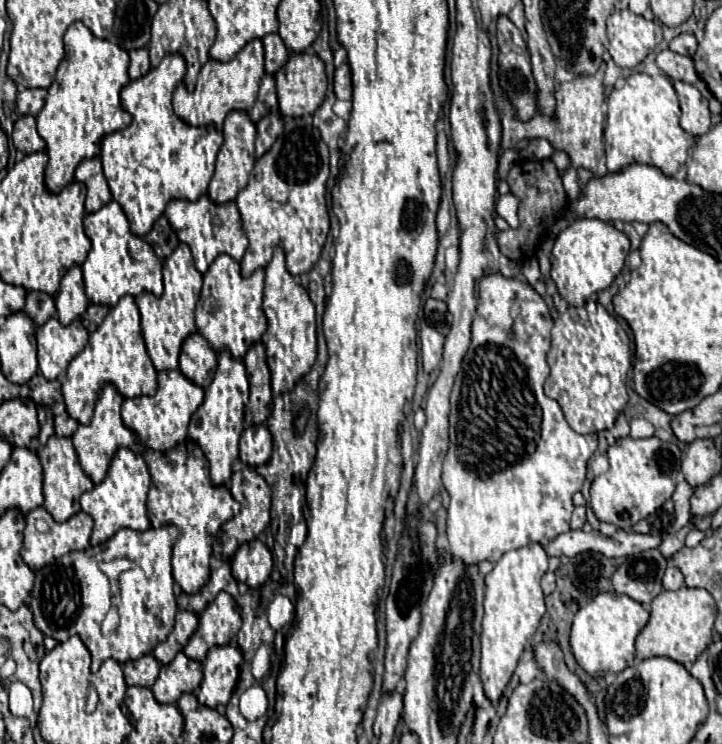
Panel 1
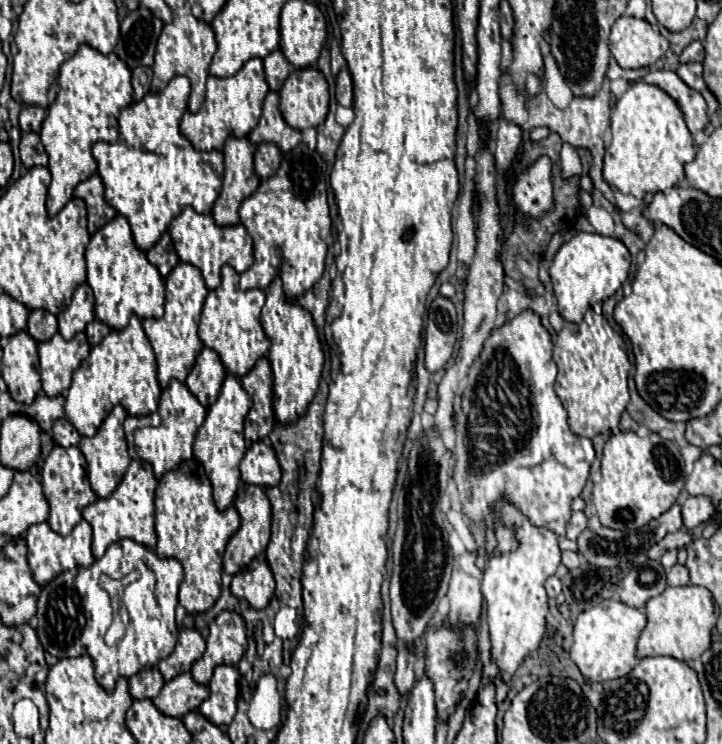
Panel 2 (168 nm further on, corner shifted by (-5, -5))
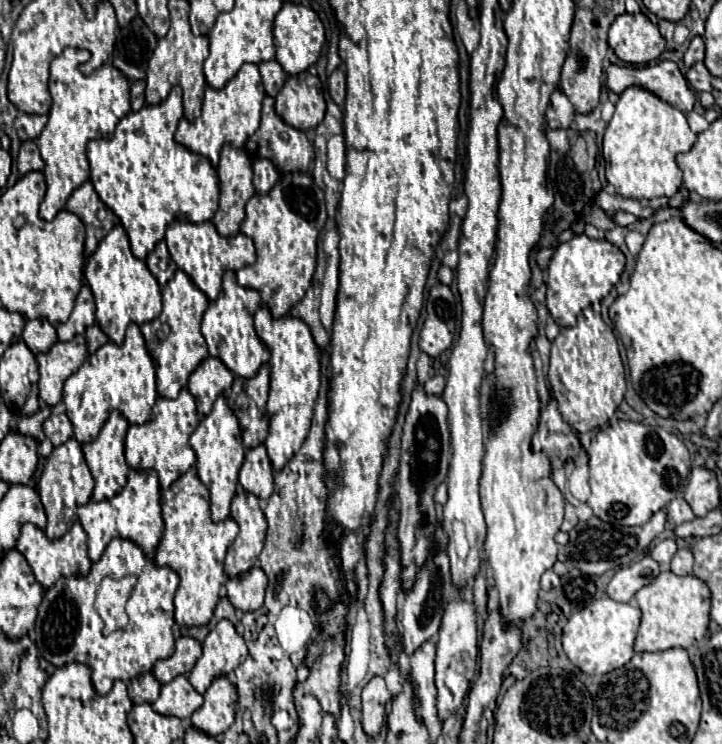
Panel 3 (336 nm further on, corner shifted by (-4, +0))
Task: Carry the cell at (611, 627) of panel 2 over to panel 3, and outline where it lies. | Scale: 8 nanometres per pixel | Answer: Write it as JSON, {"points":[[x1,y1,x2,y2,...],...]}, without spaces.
{"points":[[605,595,569,617,563,629,563,651,569,661,587,675,609,673,611,669,619,669,631,661,639,621,641,609,635,603,619,603]]}

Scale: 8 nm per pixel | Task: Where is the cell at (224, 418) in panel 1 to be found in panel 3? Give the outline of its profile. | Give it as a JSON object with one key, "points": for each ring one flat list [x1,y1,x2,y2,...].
{"points":[[225,395,217,397,213,411,207,417,203,417,203,421,193,431,189,443,197,455,199,479,205,483,205,487,211,493,211,517,213,517,213,521,223,521,229,517,229,505,235,495,237,475,239,475,239,469,241,469,241,463,245,457,245,447,241,441,241,427,239,427,239,421,237,421,233,409,229,407]]}

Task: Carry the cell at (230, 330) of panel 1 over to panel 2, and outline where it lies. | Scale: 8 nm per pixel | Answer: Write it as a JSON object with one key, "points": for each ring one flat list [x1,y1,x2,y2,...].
{"points":[[224,266,222,268,222,284,218,286,218,290,208,292,206,304,202,308,202,318,200,318,200,340,204,346,212,348,222,364,226,366,226,370,236,376,242,378,246,376,258,358,268,356,270,350,270,340,262,330,260,324,260,310,264,306,266,294,264,290,240,290,238,286,238,274,234,268]]}

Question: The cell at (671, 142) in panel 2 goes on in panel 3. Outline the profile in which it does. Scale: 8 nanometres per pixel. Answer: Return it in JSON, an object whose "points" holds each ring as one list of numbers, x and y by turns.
{"points":[[627,87,615,105,613,119,603,135,603,159,607,163,607,181,623,197,655,199,671,197,679,187,683,173,675,161,677,153,689,151,697,135,689,129,685,115,661,101,643,87]]}

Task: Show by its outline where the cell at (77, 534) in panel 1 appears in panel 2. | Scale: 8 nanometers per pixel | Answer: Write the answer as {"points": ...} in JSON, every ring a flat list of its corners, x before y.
{"points":[[86,520,78,522,76,528,68,534,68,536,60,536,54,530,50,530,50,526,46,522,42,524,34,524,28,528,28,532,24,534,26,546,28,546,28,564,30,570,34,574,34,580,44,586,48,582,52,582,58,574,62,574,64,570,72,570,76,566,92,566,94,564,94,556,92,556,92,528]]}

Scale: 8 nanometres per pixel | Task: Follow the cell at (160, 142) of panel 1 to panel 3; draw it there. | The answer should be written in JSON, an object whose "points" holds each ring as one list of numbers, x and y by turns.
{"points":[[175,85,165,101,159,105,145,105,139,111,129,111,117,125,115,135,111,141,89,141,87,145,87,159,91,165,91,181,95,191,99,193,101,201,119,217,123,229,129,235,133,255,137,259,145,259,155,245,163,239,167,225,183,217,193,223,209,221,215,215,217,201,219,201,219,179,217,169,211,165,207,157,201,157,187,147,179,145,173,135,177,129,179,119,183,117,183,103,181,103,181,89]]}

